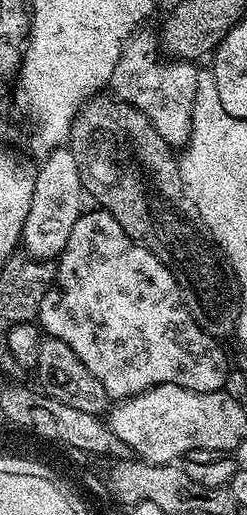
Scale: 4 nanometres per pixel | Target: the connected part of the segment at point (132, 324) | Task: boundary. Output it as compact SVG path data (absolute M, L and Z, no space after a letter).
M100 208L92 209L86 209L75 220L65 250L56 259L55 288L41 295L40 329L48 337L63 340L87 364L87 369L113 400L133 398L159 384L179 384L195 392L224 390L227 365L222 343L195 324L181 298L175 276L150 250L131 240L119 228L115 216Z

